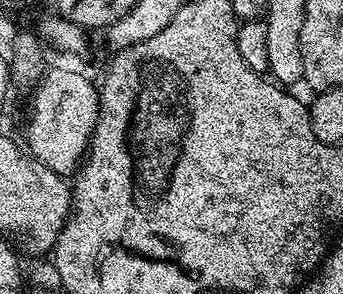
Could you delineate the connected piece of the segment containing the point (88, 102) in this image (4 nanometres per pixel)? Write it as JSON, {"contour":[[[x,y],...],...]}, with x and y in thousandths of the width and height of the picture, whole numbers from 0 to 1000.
{"contour":[[[143,231],[90,327],[96,350],[85,361],[85,432],[73,442],[73,469],[85,480],[82,520],[114,558],[149,571],[149,585],[181,599],[222,595],[251,534],[283,418],[283,384],[294,364],[286,296],[224,238]]]}

